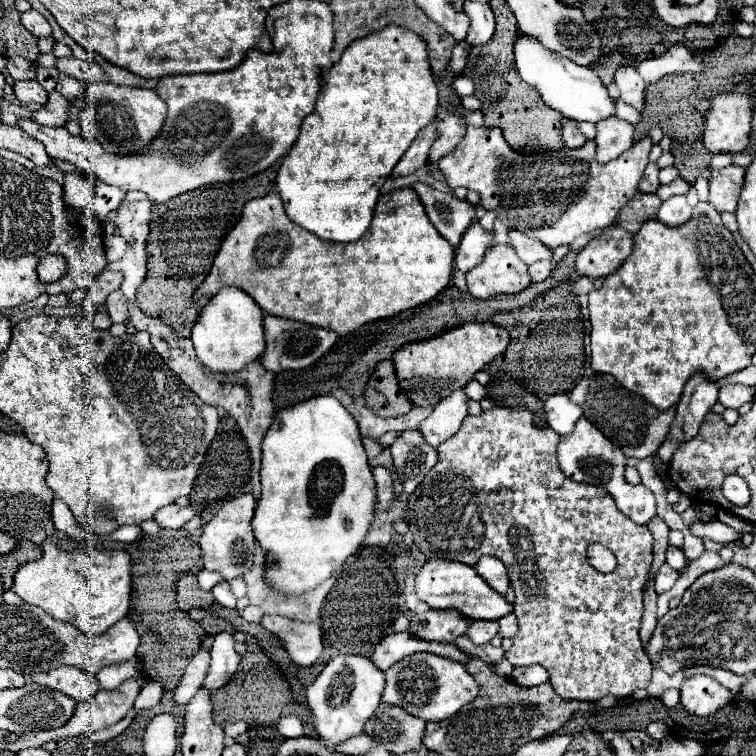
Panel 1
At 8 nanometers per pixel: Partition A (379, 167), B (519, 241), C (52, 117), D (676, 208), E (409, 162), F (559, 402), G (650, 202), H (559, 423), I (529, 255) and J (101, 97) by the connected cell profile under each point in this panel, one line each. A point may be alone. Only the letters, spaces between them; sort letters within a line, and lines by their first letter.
A
B I
C
D
E
F H
G
J

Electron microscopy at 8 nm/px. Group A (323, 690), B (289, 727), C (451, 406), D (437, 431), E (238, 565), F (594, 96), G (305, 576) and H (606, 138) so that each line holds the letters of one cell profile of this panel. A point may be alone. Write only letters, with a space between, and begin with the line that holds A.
A
B
C D
E
F
G
H

